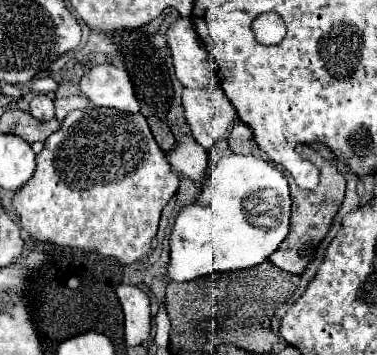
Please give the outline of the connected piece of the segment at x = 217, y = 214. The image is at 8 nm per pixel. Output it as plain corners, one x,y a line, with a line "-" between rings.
231,154
223,156
213,174
205,180
199,198
185,206
173,224
169,236
169,264
163,272
163,280
169,282
191,282
195,278
213,274
213,272
229,272
229,270
243,270
253,268
265,262
285,240
289,234
289,214
291,214
291,196
289,196
289,182
281,170
277,170
271,162
265,162
257,156
241,156

